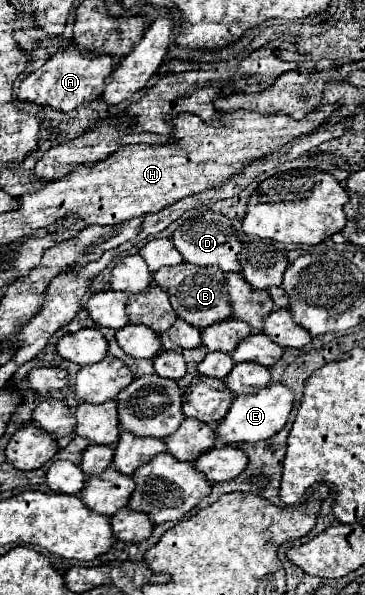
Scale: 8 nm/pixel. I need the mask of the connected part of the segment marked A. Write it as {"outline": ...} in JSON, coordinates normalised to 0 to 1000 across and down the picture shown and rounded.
{"outline":[[[189,76],[151,92],[140,92],[118,113],[79,123],[58,143],[52,143],[52,166],[90,170],[107,176],[140,176],[162,187],[195,187],[211,176],[233,170],[255,170],[282,156],[288,129],[310,116],[310,96],[304,92],[244,92],[222,89],[205,76]]]}

